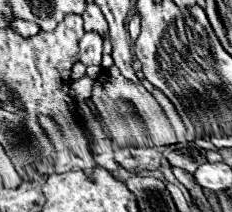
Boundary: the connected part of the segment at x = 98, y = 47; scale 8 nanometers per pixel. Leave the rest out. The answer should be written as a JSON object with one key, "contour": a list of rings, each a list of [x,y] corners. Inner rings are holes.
{"contour":[[[87,32],[79,42],[79,60],[85,66],[101,66],[101,50],[103,50],[103,38],[95,32]]]}

